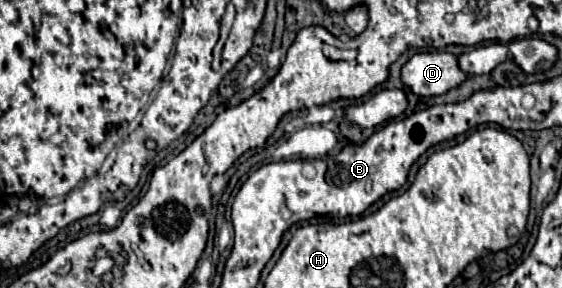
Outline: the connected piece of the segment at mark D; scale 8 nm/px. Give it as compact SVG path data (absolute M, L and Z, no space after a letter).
M415 53L401 67L403 85L415 95L443 95L465 81L465 73L457 67L451 53Z

